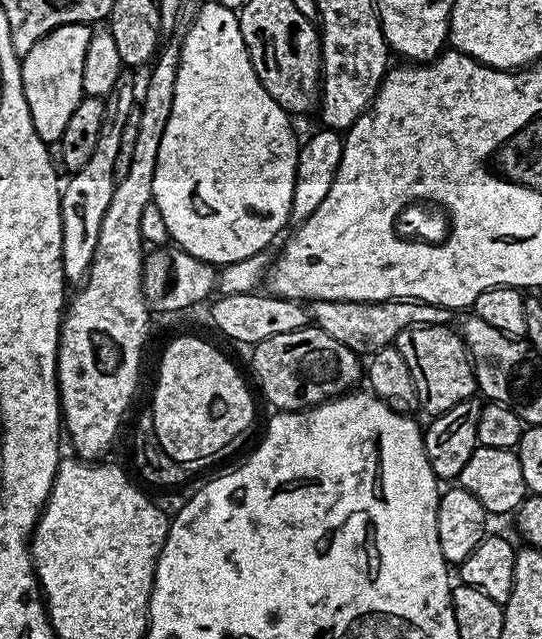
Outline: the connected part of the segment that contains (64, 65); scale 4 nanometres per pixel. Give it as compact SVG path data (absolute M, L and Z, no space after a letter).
M86 23L62 25L46 37L42 37L20 59L22 89L26 93L26 105L34 121L34 129L44 143L50 144L62 137L70 113L78 109L81 99L85 98L82 89L82 65L86 63L86 45L90 45L93 28Z

